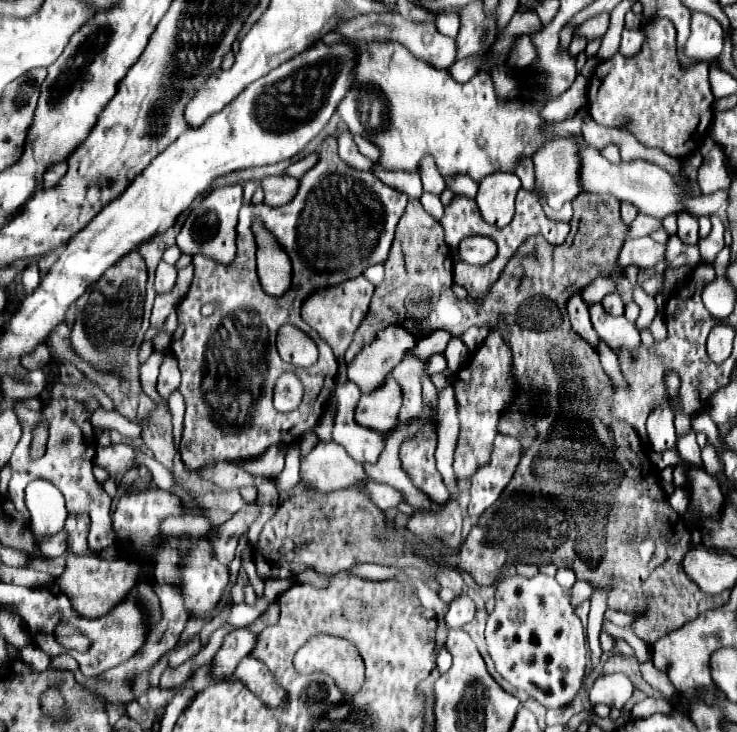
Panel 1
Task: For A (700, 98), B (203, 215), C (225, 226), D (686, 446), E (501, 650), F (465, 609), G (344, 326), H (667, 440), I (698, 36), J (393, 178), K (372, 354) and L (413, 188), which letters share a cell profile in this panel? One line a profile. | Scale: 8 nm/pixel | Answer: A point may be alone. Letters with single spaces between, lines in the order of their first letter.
A
B C
D
E
F
G
H
I
J L
K

